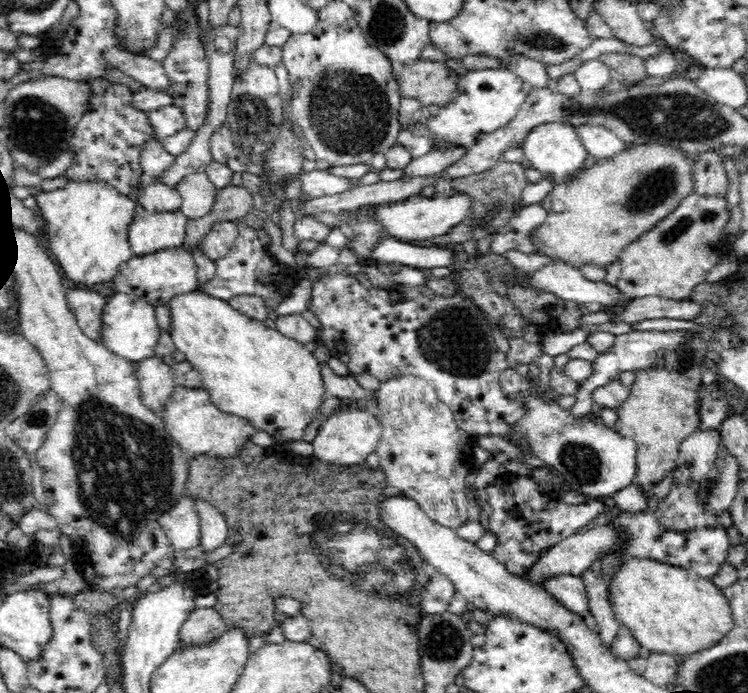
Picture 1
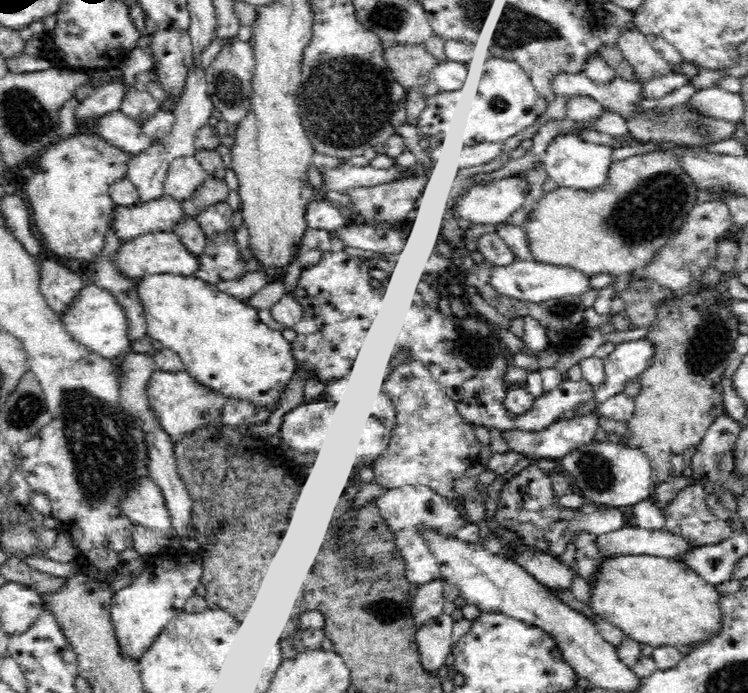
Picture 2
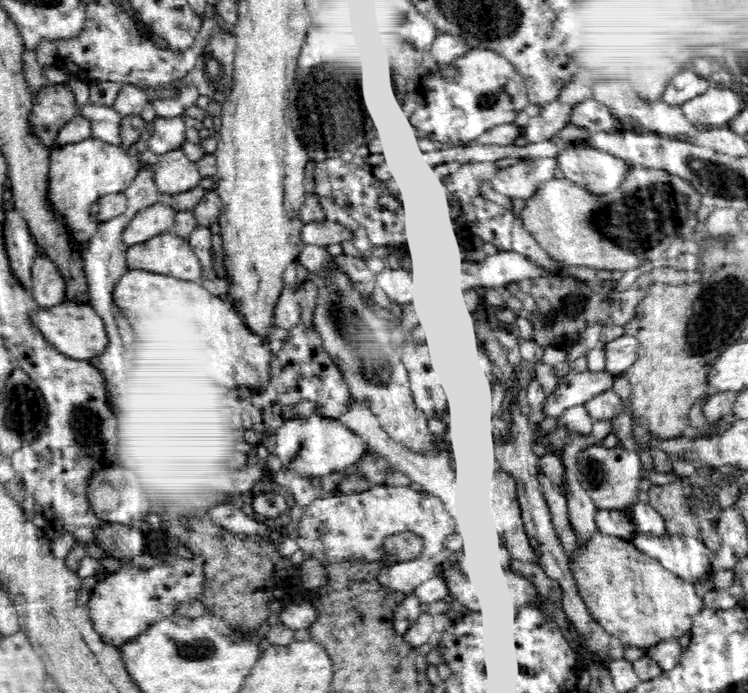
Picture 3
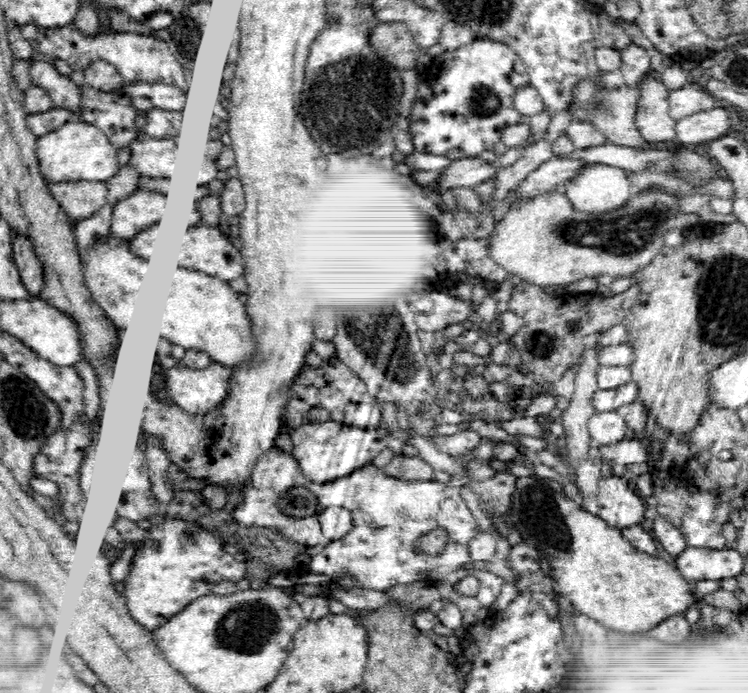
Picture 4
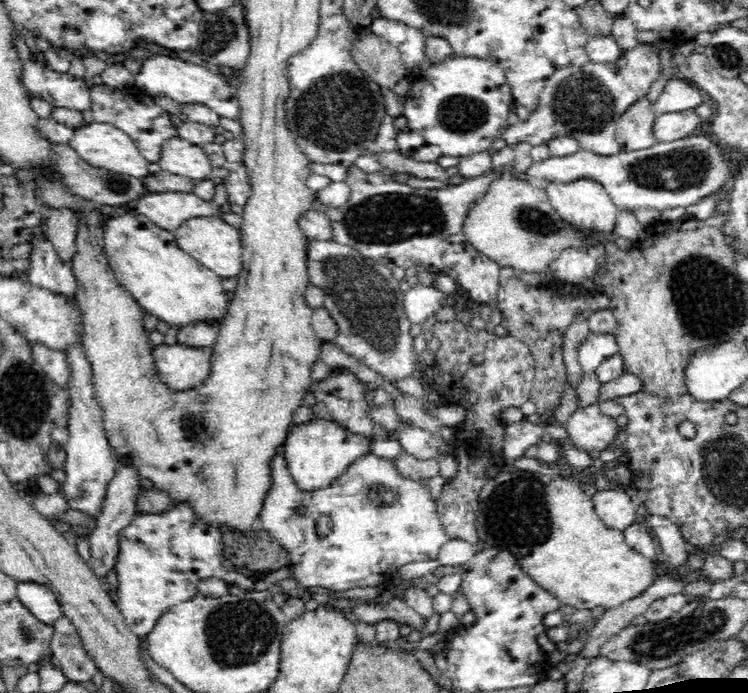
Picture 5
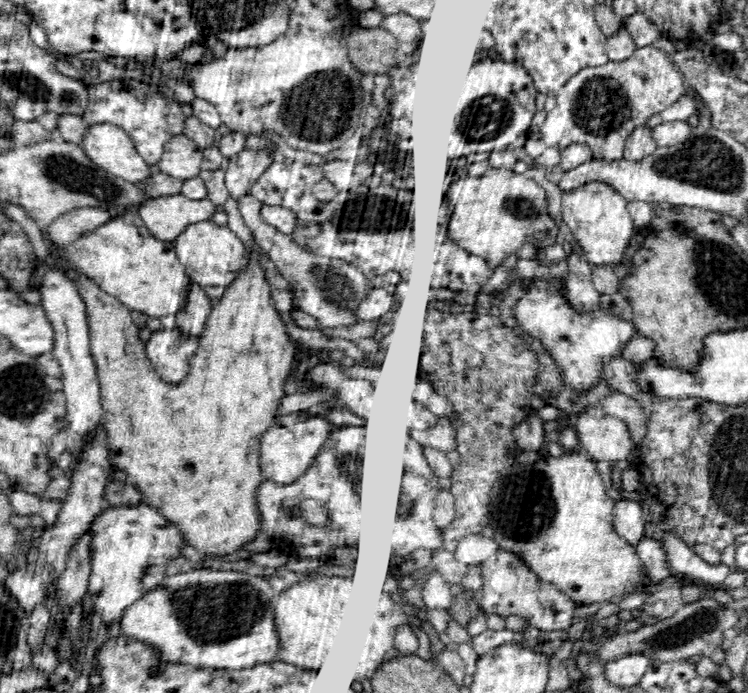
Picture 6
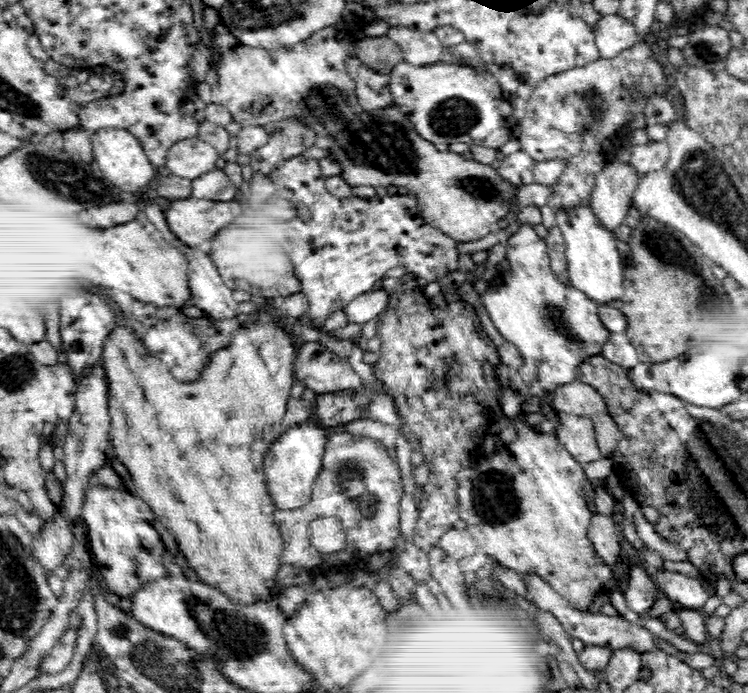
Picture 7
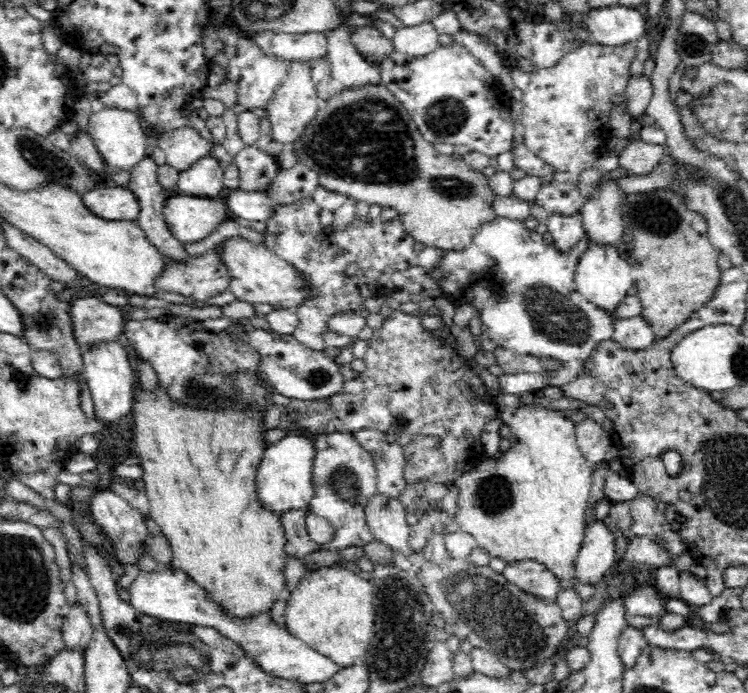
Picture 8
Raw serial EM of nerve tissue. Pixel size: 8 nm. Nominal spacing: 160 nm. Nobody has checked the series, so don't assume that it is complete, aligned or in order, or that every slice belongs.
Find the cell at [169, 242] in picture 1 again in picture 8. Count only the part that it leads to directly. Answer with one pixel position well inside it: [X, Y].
[191, 219]

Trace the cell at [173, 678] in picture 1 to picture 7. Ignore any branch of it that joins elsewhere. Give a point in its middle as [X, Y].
[248, 642]

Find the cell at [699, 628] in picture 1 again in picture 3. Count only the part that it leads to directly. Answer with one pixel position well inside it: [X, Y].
[631, 596]

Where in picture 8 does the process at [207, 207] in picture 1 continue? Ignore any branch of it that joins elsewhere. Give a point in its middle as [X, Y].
[184, 146]

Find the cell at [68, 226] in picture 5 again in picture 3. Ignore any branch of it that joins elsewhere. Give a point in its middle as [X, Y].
[49, 289]

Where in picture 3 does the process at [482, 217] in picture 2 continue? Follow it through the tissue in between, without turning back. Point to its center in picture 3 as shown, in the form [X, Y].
[517, 183]

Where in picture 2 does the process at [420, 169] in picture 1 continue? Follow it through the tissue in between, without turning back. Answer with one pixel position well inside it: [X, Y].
[474, 156]

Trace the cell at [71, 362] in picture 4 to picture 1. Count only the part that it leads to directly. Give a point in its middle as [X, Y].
[130, 328]

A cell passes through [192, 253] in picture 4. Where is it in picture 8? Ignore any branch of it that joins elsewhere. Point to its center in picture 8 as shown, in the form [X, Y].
[258, 276]

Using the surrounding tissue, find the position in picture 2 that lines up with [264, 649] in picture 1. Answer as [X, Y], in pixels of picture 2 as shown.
[283, 665]

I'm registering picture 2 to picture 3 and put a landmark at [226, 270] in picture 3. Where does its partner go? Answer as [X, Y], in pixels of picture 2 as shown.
[237, 268]

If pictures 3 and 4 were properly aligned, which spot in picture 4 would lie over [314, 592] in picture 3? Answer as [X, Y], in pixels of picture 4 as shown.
[343, 580]

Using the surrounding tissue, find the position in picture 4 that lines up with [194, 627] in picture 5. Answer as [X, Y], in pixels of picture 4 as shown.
[201, 616]

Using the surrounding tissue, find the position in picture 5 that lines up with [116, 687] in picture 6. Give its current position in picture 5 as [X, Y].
[143, 687]

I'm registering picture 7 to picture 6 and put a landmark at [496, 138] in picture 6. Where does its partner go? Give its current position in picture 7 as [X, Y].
[472, 134]

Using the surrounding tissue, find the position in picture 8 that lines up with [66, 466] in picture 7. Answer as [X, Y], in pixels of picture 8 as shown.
[85, 482]

